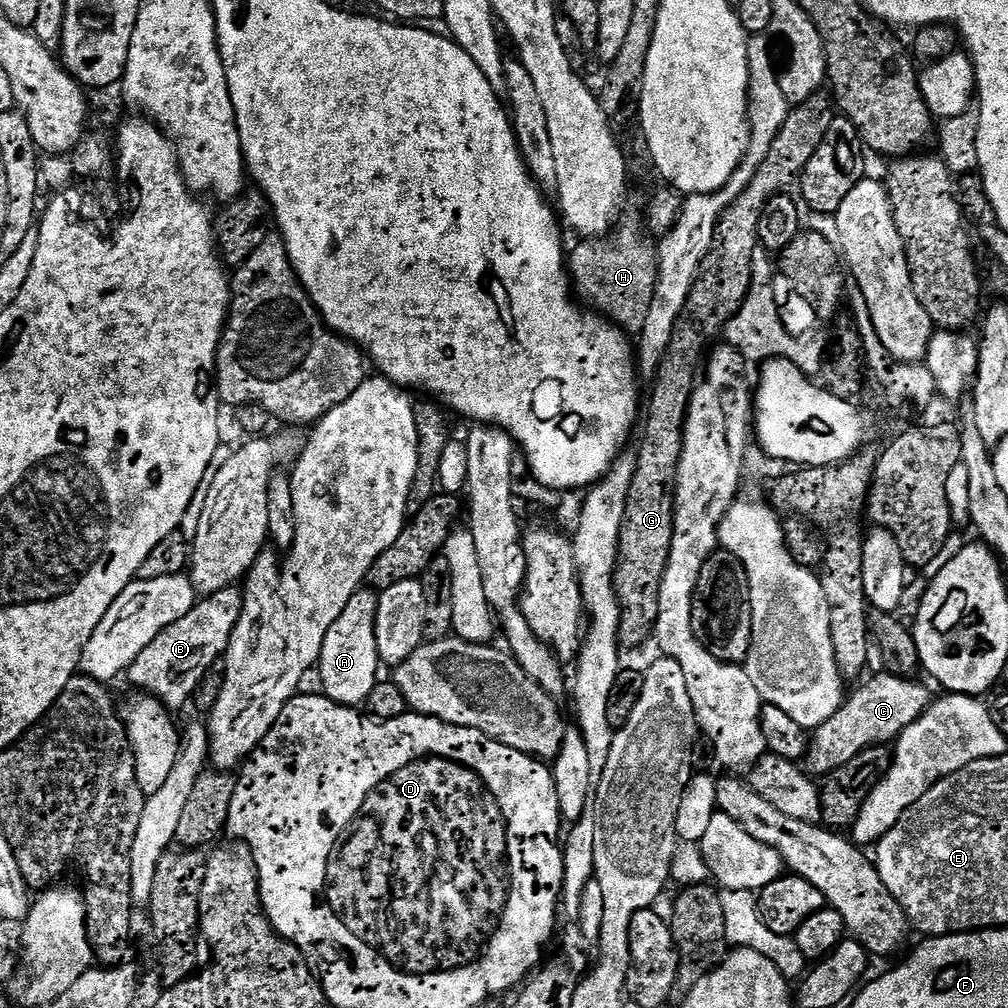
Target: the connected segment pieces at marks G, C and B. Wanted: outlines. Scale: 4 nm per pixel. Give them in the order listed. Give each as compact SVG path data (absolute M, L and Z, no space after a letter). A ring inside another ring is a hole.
M814 95L806 103L797 104L789 111L756 176L743 185L744 193L736 202L729 203L721 214L715 243L696 275L696 285L678 318L664 361L655 374L656 386L652 390L652 398L646 402L648 421L644 424L644 437L640 440L640 452L635 453L634 482L630 486L620 531L620 557L616 563L616 597L620 600L618 639L625 649L642 647L647 640L653 639L656 630L660 587L674 538L676 475L678 462L682 458L684 419L692 391L696 389L698 373L705 363L710 345L717 339L715 336L719 337L730 320L738 314L740 304L754 283L752 259L758 253L760 242L758 218L762 218L766 202L797 183L800 171L806 162L810 162L810 158L814 158L814 150L822 146L822 138L826 138L826 130L830 130L834 112L829 97L825 96Z
M887 670L880 675L869 675L863 681L865 684L853 696L851 693L839 710L811 733L806 757L807 771L813 777L823 778L846 766L846 762L858 758L862 750L891 745L906 730L906 726L924 714L934 699L933 693L928 693L918 681L916 678L892 676Z
M236 586L203 597L186 618L178 618L178 622L166 626L166 630L162 630L162 634L134 658L126 680L133 684L133 689L157 696L169 710L184 708L187 704L189 707L204 673L227 652L230 634L234 634L234 626L238 618L242 618L243 601L243 591Z

